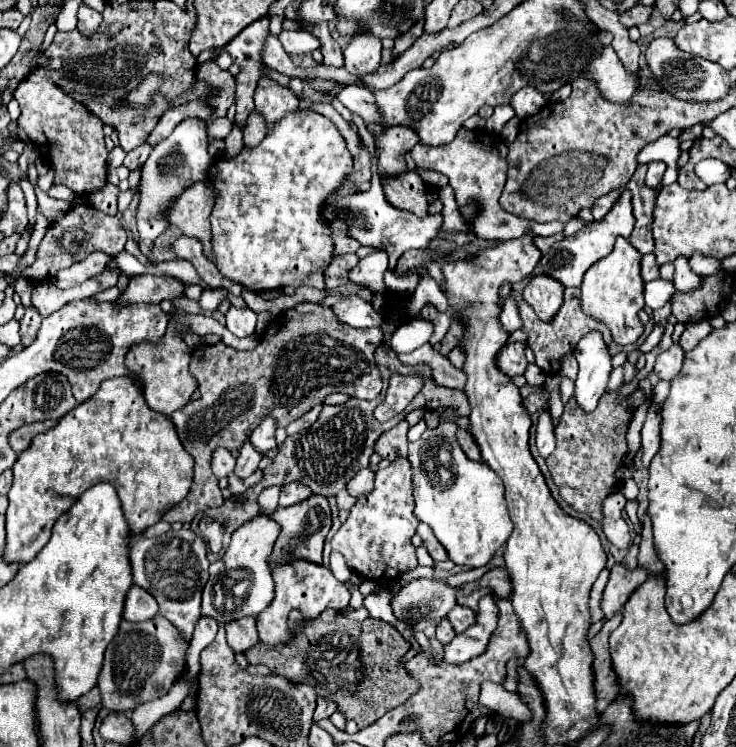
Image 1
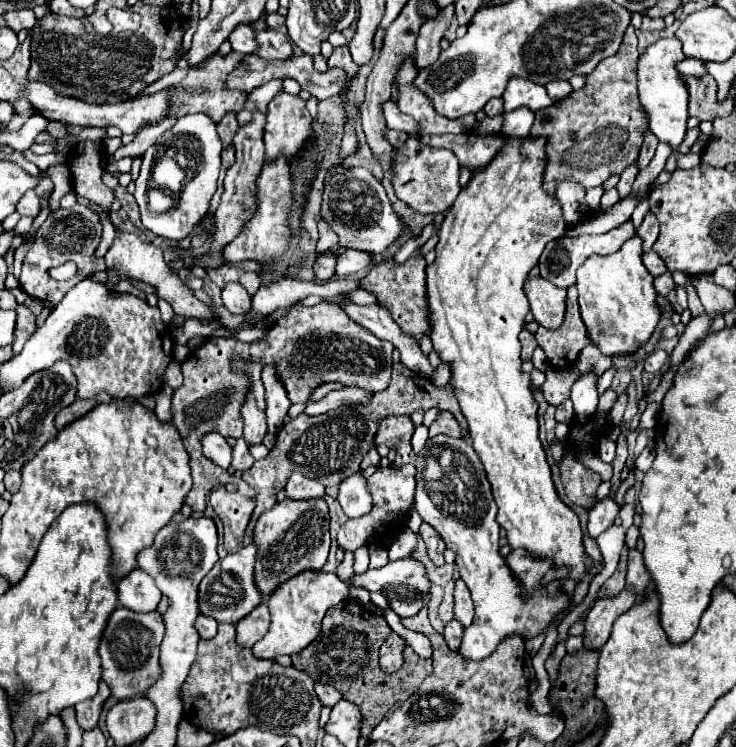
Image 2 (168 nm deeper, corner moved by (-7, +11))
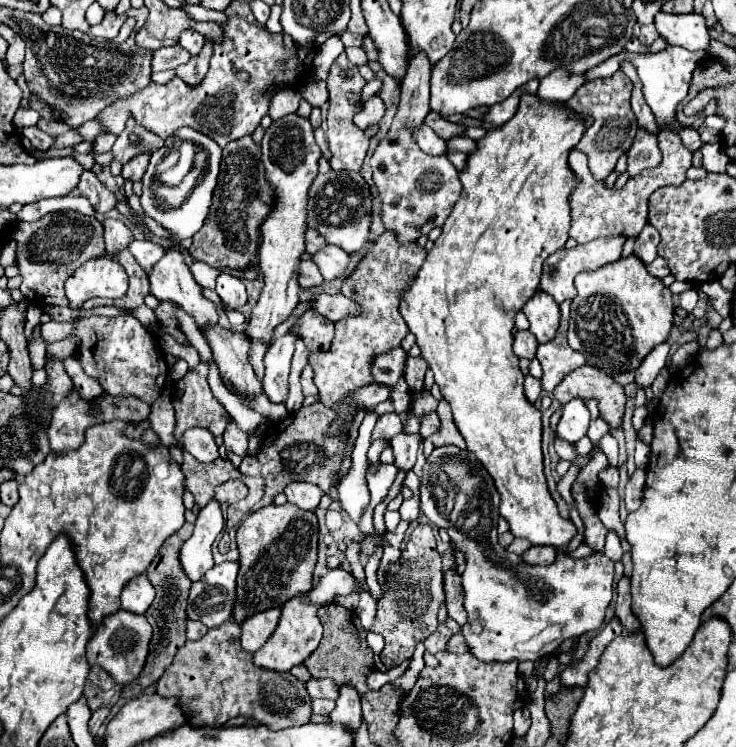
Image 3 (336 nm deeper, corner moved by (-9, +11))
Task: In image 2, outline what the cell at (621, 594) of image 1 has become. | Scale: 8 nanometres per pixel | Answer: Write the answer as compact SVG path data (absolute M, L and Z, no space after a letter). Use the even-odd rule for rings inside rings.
M625 588L617 596L605 596L597 598L595 606L589 612L589 622L585 624L585 648L601 648L607 638L611 636L611 626L615 618L623 612L627 612L637 602L637 596L633 592L625 592Z

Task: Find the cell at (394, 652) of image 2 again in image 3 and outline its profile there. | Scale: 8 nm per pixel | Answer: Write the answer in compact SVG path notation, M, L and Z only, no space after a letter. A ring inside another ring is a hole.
M419 524L413 530L399 562L395 566L387 566L385 584L387 586L381 588L383 594L377 600L377 614L375 622L371 624L371 632L385 638L385 648L379 656L387 668L395 668L413 656L417 642L423 642L437 630L437 610L445 600L441 556L435 550L435 532L429 524Z

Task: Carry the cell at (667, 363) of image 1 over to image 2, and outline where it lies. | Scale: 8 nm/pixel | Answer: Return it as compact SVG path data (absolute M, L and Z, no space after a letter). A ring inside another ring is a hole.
M655 350L653 354L649 354L647 358L645 358L645 370L647 372L659 372L663 366L665 366L665 362L669 360L669 352L665 352L665 350Z

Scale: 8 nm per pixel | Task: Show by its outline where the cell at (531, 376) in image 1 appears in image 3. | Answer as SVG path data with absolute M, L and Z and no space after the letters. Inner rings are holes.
M525 376L525 396L531 404L535 404L541 396L541 382L533 376Z

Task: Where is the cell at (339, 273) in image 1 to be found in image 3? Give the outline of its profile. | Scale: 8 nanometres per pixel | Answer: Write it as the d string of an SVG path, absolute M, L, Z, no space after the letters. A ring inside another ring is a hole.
M311 258L301 260L301 264L299 264L299 286L311 288L311 286L319 286L321 282L323 282L323 276L319 274L315 262Z

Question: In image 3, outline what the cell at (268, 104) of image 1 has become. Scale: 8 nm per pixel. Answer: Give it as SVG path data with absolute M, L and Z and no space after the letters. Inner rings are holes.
M289 114L289 116L285 116L285 118L281 118L281 120L277 120L277 122L273 122L271 124L271 128L269 130L265 130L265 136L263 136L263 142L261 142L261 150L263 150L263 164L265 164L265 170L267 170L267 178L269 178L269 182L275 186L275 190L277 190L277 202L275 202L275 206L273 206L273 210L271 210L271 214L269 214L269 218L265 220L265 224L261 226L261 238L263 238L263 242L261 242L261 270L263 270L263 274L265 274L265 288L263 288L263 292L261 292L261 298L259 298L259 302L255 304L255 308L251 310L251 318L249 318L249 324L247 324L247 328L245 328L245 338L249 340L249 344L251 344L251 348L249 348L249 364L253 366L253 370L255 370L255 376L259 378L259 382L261 382L261 378L263 378L263 356L265 356L265 352L267 352L267 348L271 346L271 342L273 342L273 330L279 326L279 324L283 324L287 318L289 318L289 314L295 310L295 306L299 304L299 284L297 284L297 278L299 278L299 274L297 274L297 268L299 268L299 262L301 262L301 256L303 256L303 250L305 250L305 244L303 244L303 236L305 236L305 230L307 230L307 192L309 192L309 186L311 186L311 182L313 182L313 178L317 176L317 162L319 162L319 158L321 158L321 150L319 150L319 146L315 144L315 138L313 138L313 130L311 130L311 124L309 124L309 120L307 118L299 118L297 114Z

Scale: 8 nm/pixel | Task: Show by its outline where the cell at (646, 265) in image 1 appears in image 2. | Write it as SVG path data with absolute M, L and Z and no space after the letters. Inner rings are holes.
M649 250L649 252L645 252L645 254L643 254L643 264L645 264L645 268L647 268L653 276L659 276L659 274L667 272L665 262L663 262L663 260L661 260L661 256L657 256L653 250Z

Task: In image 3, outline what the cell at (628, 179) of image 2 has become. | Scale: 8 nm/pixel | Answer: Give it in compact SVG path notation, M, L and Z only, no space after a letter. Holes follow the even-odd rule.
M639 128L627 156L629 156L629 164L627 164L629 176L639 174L645 168L653 168L653 166L661 164L661 152L657 146L657 136L643 132L643 128Z

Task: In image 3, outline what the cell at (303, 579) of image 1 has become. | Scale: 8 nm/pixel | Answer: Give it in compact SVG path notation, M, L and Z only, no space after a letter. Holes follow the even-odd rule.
M295 596L293 600L289 600L283 606L283 614L281 614L277 630L265 642L265 646L255 652L253 664L259 668L275 670L275 672L289 672L293 666L303 664L303 660L307 660L307 656L319 646L319 640L323 634L323 626L317 618L317 610L319 606L307 602L303 596Z

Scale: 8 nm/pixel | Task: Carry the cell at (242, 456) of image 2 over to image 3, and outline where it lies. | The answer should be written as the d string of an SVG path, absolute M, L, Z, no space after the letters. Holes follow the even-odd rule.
M233 420L227 422L227 428L223 432L223 440L225 440L225 446L229 450L233 450L235 454L239 454L241 458L247 456L247 442L249 442L249 434L243 432Z

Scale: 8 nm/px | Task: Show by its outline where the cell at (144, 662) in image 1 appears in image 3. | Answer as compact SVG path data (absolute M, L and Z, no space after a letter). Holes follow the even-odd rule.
M119 610L107 616L103 624L99 624L97 634L87 644L87 660L89 664L99 664L103 670L107 670L117 684L129 684L139 676L145 664L145 658L149 654L149 640L151 640L151 626L147 618Z

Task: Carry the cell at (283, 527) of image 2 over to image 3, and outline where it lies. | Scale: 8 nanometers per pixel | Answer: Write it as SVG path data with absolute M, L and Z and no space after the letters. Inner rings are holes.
M295 504L267 506L247 516L237 528L239 576L235 612L231 620L241 624L249 616L283 606L287 600L313 588L311 574L317 564L317 518Z

